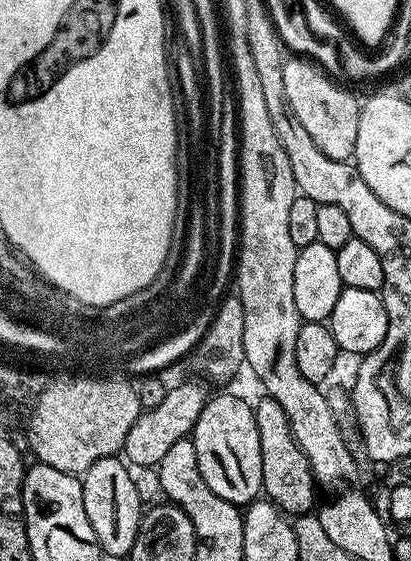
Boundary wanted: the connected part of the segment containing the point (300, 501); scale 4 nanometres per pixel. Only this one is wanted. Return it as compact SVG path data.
M261 398L255 404L255 422L259 430L259 450L263 454L263 482L261 487L282 513L305 512L313 504L313 488L315 481L309 459L295 442L291 426L287 422L287 414L283 414L283 406L268 398Z

